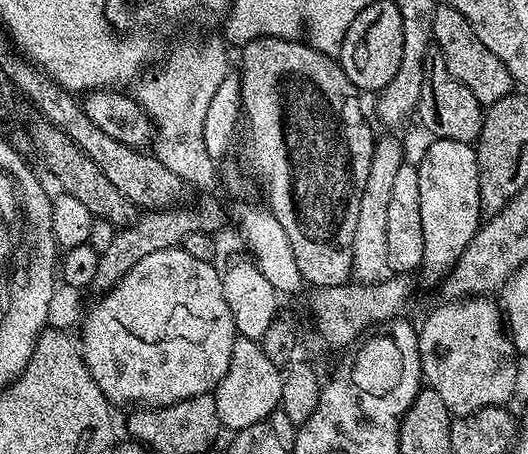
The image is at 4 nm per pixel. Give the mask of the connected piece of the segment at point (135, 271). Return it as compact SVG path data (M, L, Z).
M182 246L161 249L161 253L149 253L149 257L141 257L141 261L137 261L137 265L133 265L133 269L129 269L129 273L125 273L125 277L121 277L121 281L117 281L115 287L110 287L98 296L99 300L92 305L91 312L89 310L86 312L81 323L81 330L83 329L81 350L87 368L91 370L92 377L108 401L115 405L133 403L131 405L158 408L171 406L175 402L185 401L186 398L197 397L199 394L214 392L218 383L225 377L226 370L229 369L237 336L233 313L226 304L225 294L222 292L223 277L220 268L217 269L215 266L214 262L206 263L197 261L197 257L189 257L189 253L185 253Z

